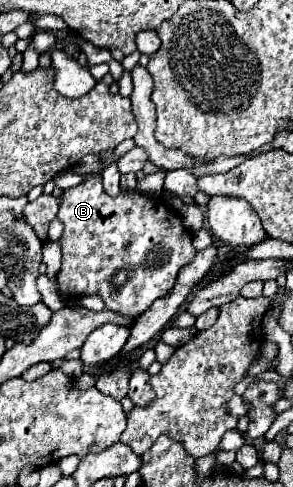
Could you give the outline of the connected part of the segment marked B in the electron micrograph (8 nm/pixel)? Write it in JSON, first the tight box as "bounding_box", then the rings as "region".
{"bounding_box":[57,175,197,317],"region":[[[91,175],[77,187],[63,191],[59,219],[65,225],[63,237],[59,241],[63,249],[63,265],[57,273],[59,291],[65,297],[99,295],[107,309],[131,317],[139,317],[151,307],[155,299],[165,297],[173,289],[179,269],[191,263],[197,253],[191,245],[193,235],[181,225],[179,213],[169,209],[161,197],[145,197],[135,189],[121,191],[117,197],[109,197],[103,189],[101,175]]]}

